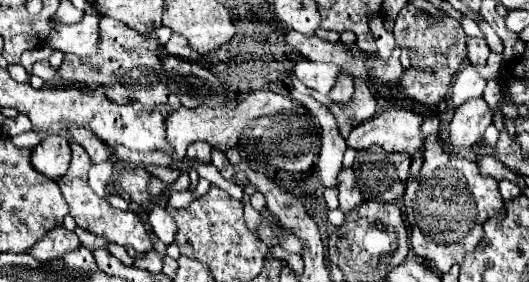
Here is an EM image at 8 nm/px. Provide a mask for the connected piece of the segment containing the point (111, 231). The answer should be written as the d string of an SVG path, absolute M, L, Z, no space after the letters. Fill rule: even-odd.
M72 142L72 160L70 166L66 170L66 174L60 178L60 188L62 188L62 196L66 198L68 206L70 206L70 216L76 220L76 224L96 236L106 238L110 244L118 244L118 246L132 246L136 252L148 252L152 248L150 238L146 234L144 224L140 222L140 218L130 212L130 210L116 210L114 206L110 206L106 202L106 198L100 198L92 188L88 188L88 170L92 166L88 154L84 152L84 148L80 148L80 144Z

